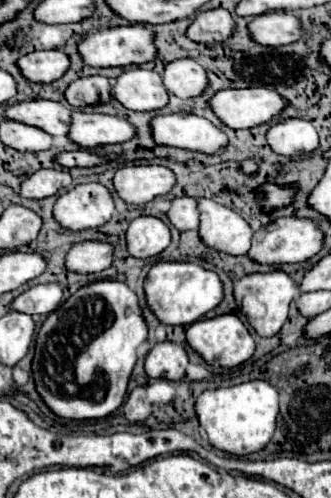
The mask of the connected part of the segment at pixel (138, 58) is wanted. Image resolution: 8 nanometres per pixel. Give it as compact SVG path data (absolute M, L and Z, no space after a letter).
M127 25L127 27L113 27L113 29L95 29L89 31L77 43L79 55L91 67L125 67L125 65L141 65L155 57L153 33L143 25Z

